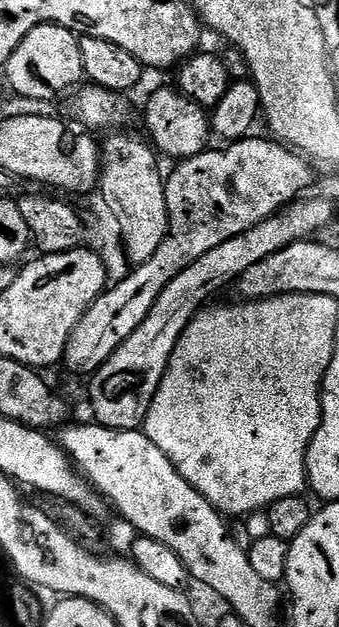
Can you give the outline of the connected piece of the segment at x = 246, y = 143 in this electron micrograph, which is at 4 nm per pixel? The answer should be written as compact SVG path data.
M243 137L224 146L226 148L222 150L206 149L192 158L173 165L174 173L171 176L169 173L164 180L170 219L164 242L160 242L160 248L156 250L156 254L152 254L152 258L148 258L148 262L139 264L133 269L134 273L131 276L124 277L119 284L111 283L105 292L101 292L96 302L92 302L90 309L80 318L62 354L62 364L72 375L93 377L98 368L104 366L104 362L108 362L113 352L133 334L136 326L140 326L140 322L148 318L156 298L164 290L164 286L168 286L168 282L172 282L172 278L180 274L180 270L192 266L196 258L203 257L208 251L220 246L221 242L247 232L251 226L259 224L287 204L293 203L304 189L308 189L316 181L313 165L301 153L295 152L279 141L256 137Z

